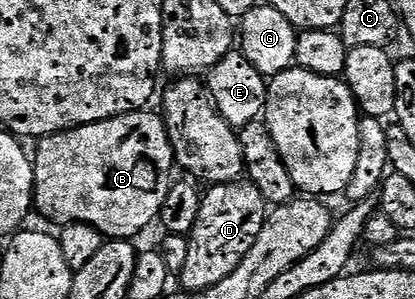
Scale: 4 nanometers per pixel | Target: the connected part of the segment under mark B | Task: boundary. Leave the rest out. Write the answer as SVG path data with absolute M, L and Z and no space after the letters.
M144 108L135 110L132 114L122 114L109 120L101 120L97 124L85 124L72 130L63 130L60 134L50 134L47 138L38 139L39 151L34 151L33 161L35 163L35 201L33 203L36 211L40 210L47 218L52 218L58 224L68 222L84 222L93 228L97 228L108 239L111 240L131 240L139 234L151 221L158 219L163 213L167 197L173 185L171 173L177 170L177 159L175 149L171 146L171 138L167 134L166 121L158 113L150 114L150 109Z

